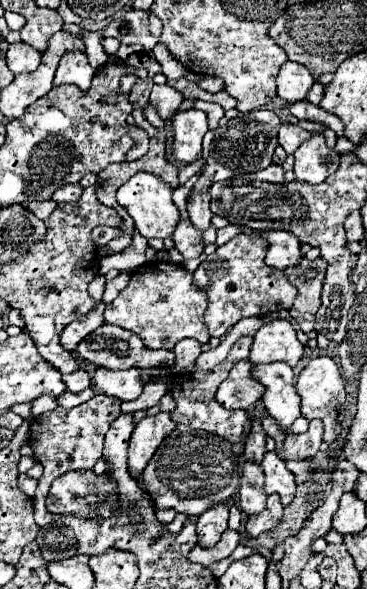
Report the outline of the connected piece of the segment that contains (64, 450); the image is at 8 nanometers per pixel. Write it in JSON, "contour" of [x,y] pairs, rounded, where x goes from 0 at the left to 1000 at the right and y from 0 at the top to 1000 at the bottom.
{"contour":[[[267,666],[251,679],[180,696],[158,689],[142,699],[120,699],[98,706],[82,720],[82,744],[76,754],[93,764],[93,778],[114,788],[120,798],[114,808],[104,812],[104,825],[90,844],[93,881],[109,895],[125,893],[144,885],[144,874],[125,866],[125,842],[139,822],[158,808],[169,808],[185,798],[245,798],[267,778],[278,774],[278,757],[283,757],[283,737],[294,733],[300,720],[322,710],[327,703],[327,679],[311,672],[289,672]]]}

